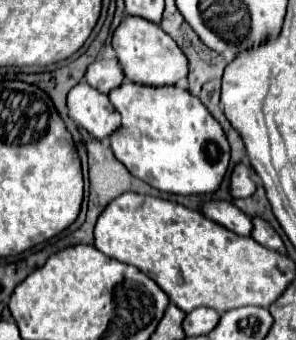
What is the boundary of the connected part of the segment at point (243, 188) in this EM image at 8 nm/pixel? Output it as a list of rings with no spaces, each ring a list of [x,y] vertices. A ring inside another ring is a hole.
[[[244,159],[244,163],[234,167],[234,171],[230,175],[230,195],[232,195],[232,199],[244,199],[244,197],[250,197],[254,191],[256,191],[256,187],[248,173],[248,159]]]

